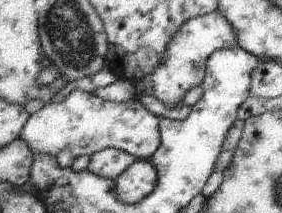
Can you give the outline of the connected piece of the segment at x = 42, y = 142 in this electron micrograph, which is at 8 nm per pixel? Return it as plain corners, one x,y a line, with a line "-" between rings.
75,88
60,102
44,105
29,116
21,130
21,139
27,143
32,155
56,157
61,151
69,151
73,159
90,156
107,148
123,150
136,160
150,160
160,145
161,118
149,112
138,97
113,103
95,94

